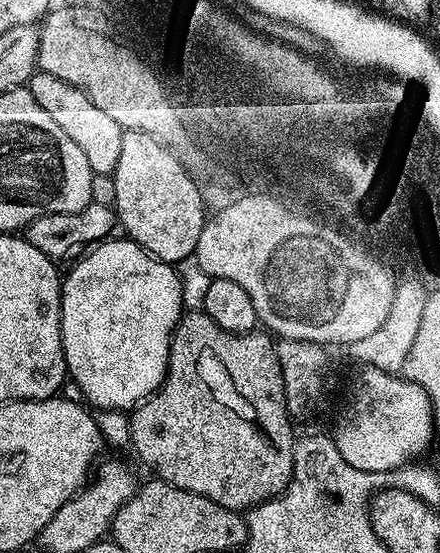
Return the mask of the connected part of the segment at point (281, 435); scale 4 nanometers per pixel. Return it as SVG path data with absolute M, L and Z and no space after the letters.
M188 310L180 317L176 331L172 334L172 345L168 355L168 372L164 375L164 382L157 392L152 393L142 404L131 409L129 428L132 435L131 451L140 455L140 460L148 468L153 468L155 475L172 484L175 488L190 490L194 494L202 494L202 498L210 498L210 502L218 502L218 506L247 510L256 508L275 496L280 496L288 488L292 481L292 467L294 466L294 454L296 453L297 437L292 436L294 421L288 415L286 406L286 390L282 382L282 366L278 362L278 354L273 337L264 330L251 332L227 332L222 330L202 310Z

